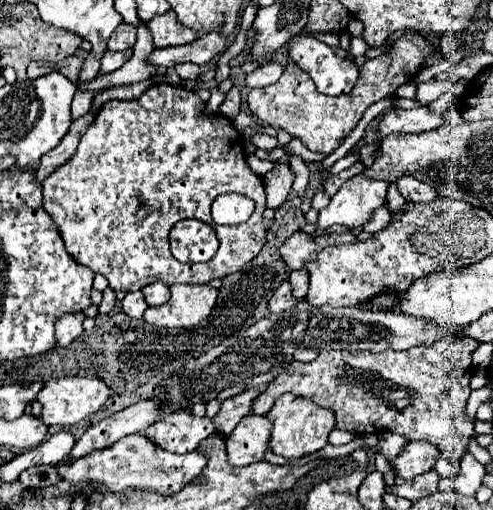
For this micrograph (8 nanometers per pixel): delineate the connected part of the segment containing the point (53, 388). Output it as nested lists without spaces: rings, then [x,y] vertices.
[[[75,375],[75,377],[51,379],[43,385],[43,389],[37,395],[37,401],[43,407],[39,419],[49,427],[51,425],[59,425],[59,427],[75,425],[81,419],[85,419],[87,415],[99,411],[107,399],[111,399],[111,389],[97,377],[79,377],[79,375]]]

